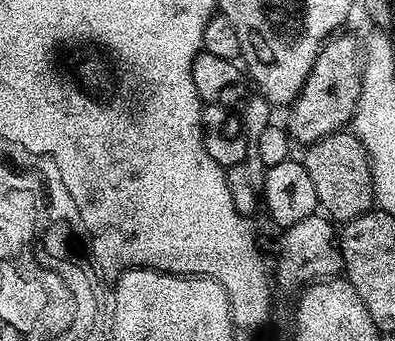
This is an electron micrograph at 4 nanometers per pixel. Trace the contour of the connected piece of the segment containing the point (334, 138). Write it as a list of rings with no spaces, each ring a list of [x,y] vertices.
[[[354,133],[327,134],[308,145],[305,152],[307,155],[302,155],[301,161],[313,179],[313,189],[317,192],[319,210],[332,223],[346,224],[372,209],[375,189],[371,175],[371,158]]]

